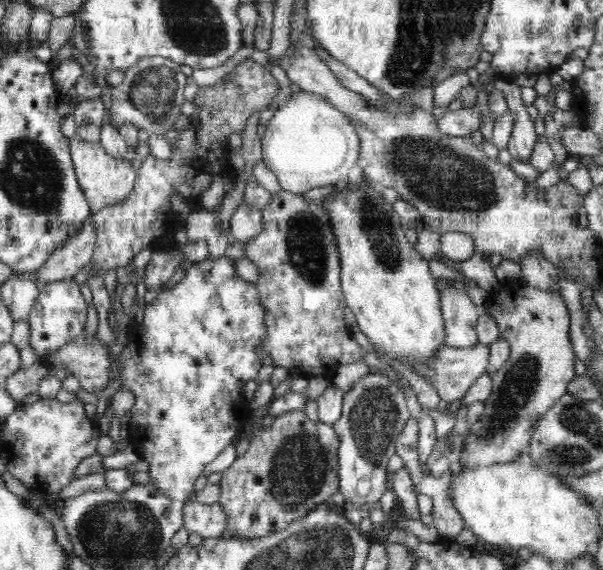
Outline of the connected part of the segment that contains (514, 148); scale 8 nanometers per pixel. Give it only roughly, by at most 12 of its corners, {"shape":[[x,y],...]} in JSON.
{"shape":[[499,76],[494,84],[513,115],[507,149],[529,163],[540,136],[520,96],[520,86]]}

